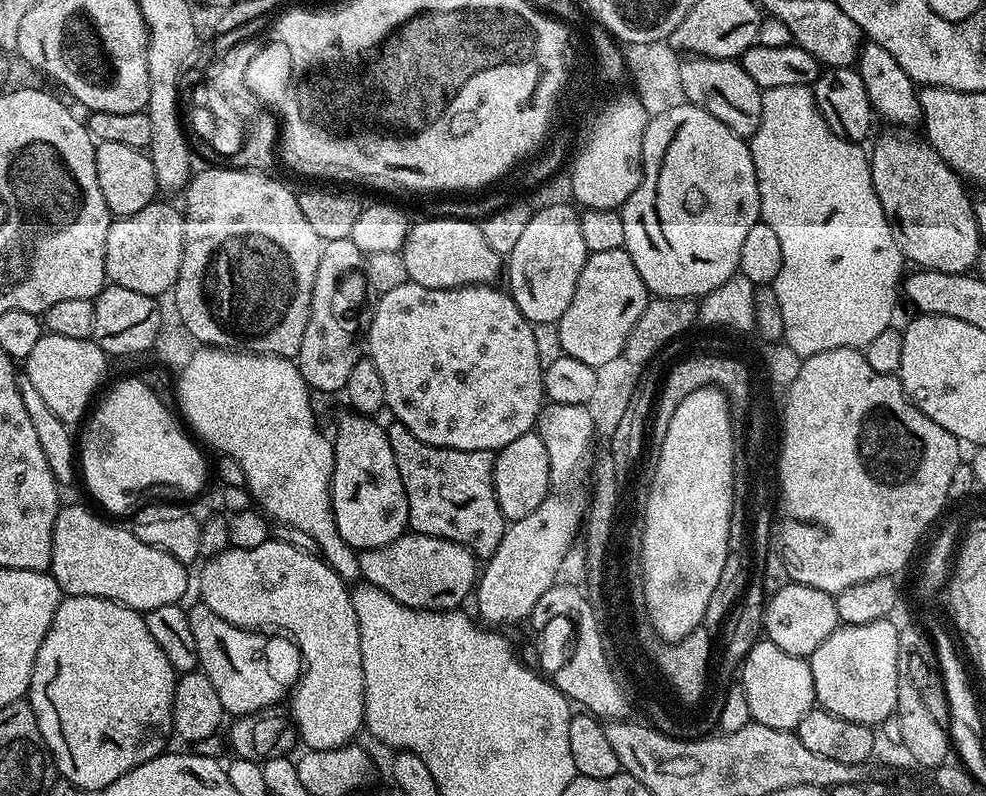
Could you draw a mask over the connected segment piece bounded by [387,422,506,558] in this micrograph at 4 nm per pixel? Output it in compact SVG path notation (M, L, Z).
M399 422L389 423L387 429L390 450L394 450L394 462L398 462L398 474L402 474L408 499L408 528L413 533L460 543L477 558L492 556L506 527L492 485L495 455L486 450L463 452L430 446L414 438Z

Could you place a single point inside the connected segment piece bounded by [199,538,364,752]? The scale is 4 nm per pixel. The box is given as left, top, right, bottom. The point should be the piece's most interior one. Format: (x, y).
(276, 586)

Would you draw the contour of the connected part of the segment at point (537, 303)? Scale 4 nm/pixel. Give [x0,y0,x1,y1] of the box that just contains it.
[506,203,590,324]

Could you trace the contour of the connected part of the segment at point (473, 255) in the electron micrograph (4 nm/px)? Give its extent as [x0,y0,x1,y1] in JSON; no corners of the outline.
[402,218,502,290]

